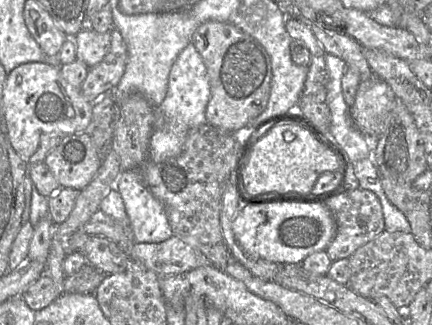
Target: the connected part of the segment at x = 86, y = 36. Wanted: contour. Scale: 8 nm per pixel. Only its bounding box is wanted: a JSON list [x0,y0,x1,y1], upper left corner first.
[74,28,110,68]

